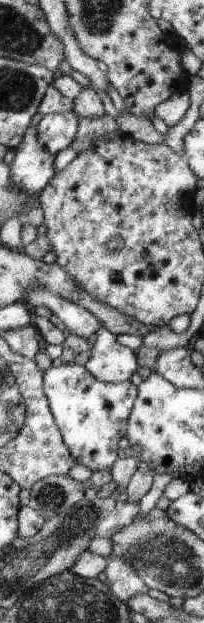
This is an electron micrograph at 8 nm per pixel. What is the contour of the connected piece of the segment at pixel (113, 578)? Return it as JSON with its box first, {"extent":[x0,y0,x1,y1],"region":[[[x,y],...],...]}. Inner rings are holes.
{"extent":[104,558,149,604],"region":[[[110,558],[104,572],[106,573],[106,586],[120,602],[126,604],[136,594],[148,594],[149,588],[144,581],[140,580],[134,568],[128,566],[122,558]]]}

